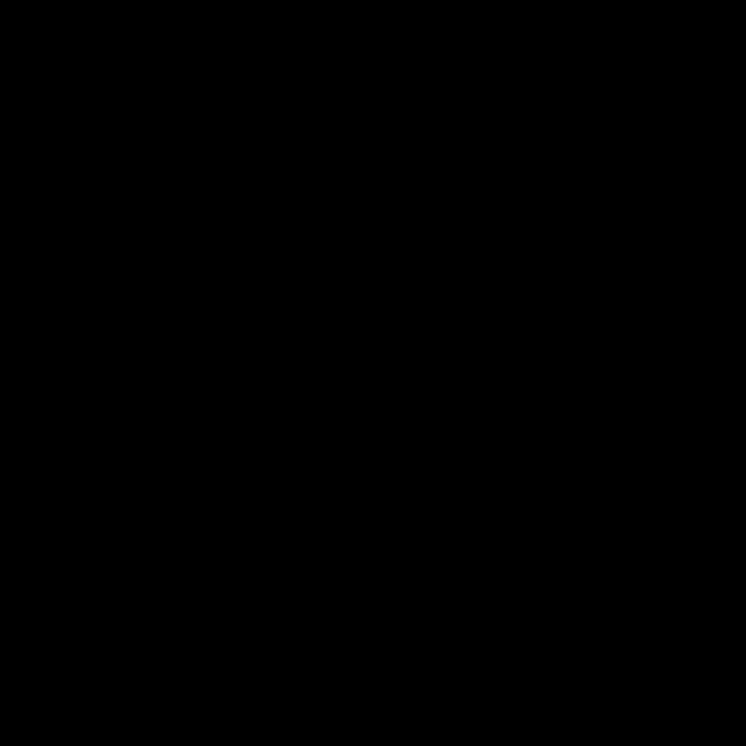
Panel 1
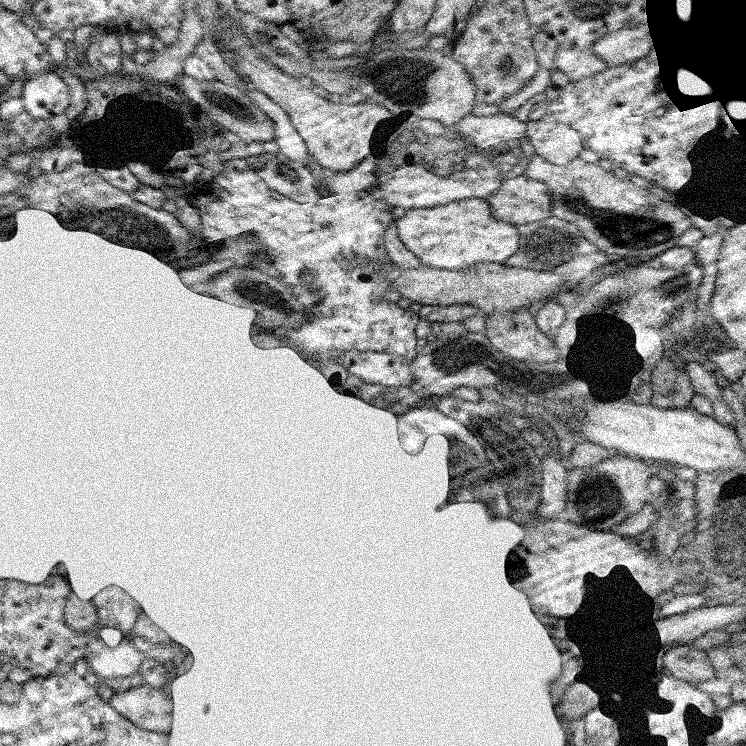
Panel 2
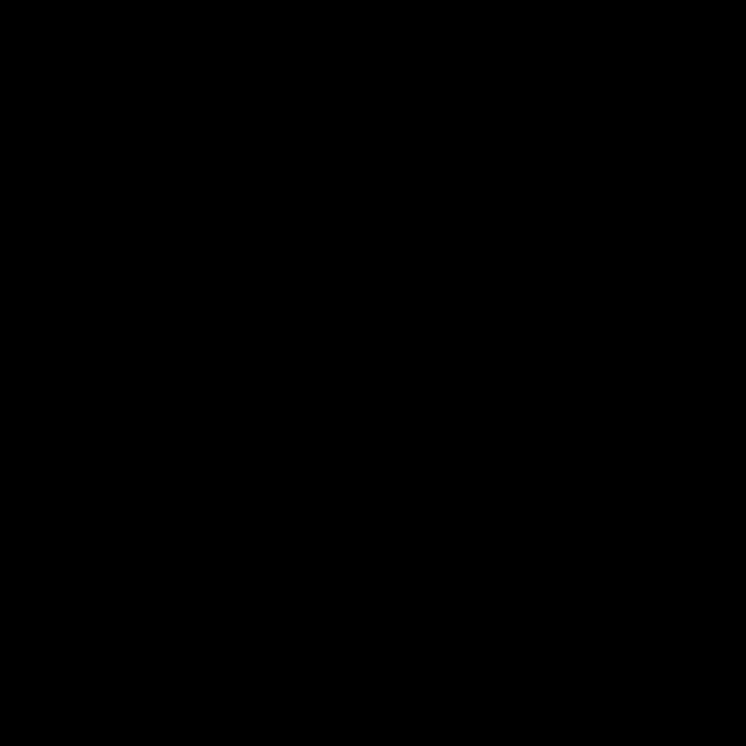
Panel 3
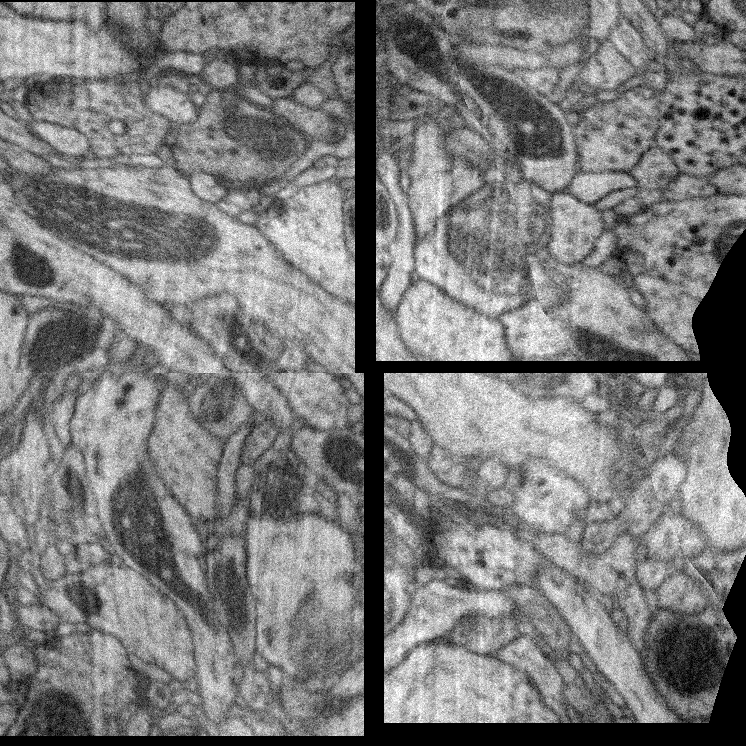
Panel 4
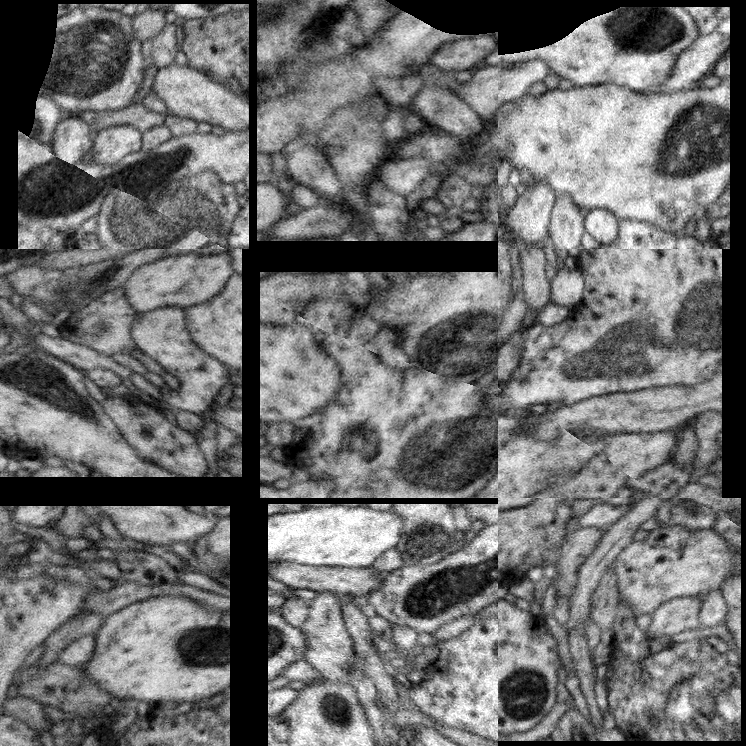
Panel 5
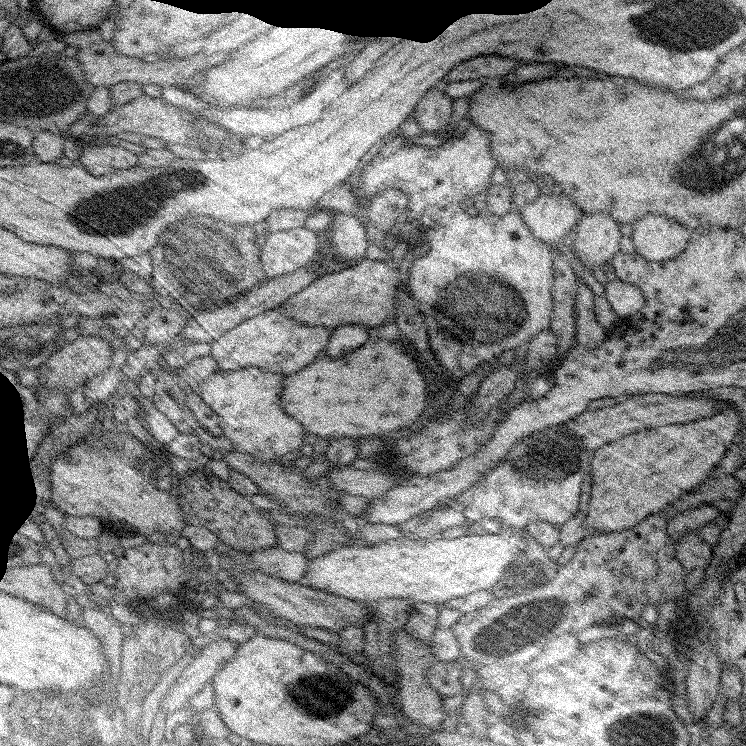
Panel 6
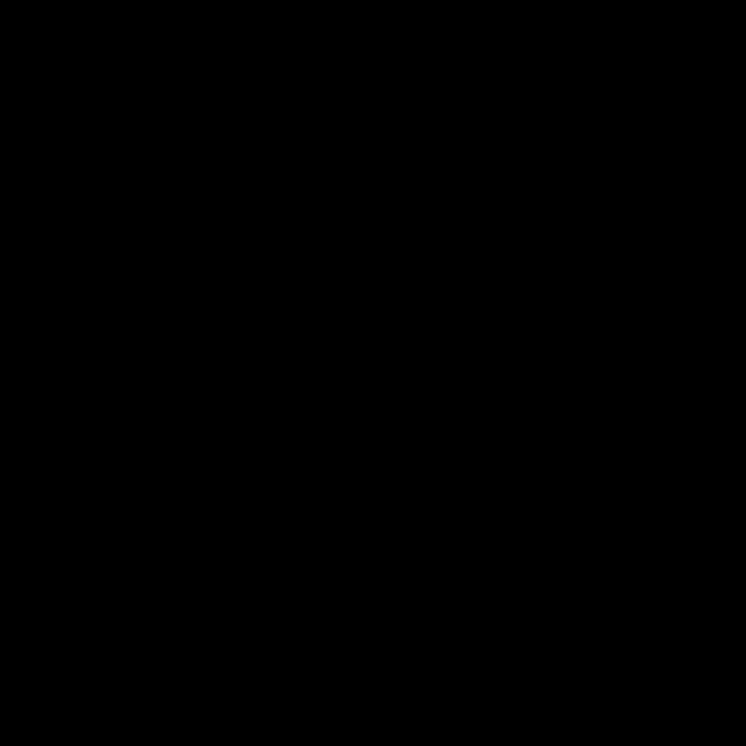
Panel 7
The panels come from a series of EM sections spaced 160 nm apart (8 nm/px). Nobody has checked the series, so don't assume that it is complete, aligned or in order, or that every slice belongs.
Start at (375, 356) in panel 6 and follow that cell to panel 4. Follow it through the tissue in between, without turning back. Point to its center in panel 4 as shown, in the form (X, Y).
(428, 322)

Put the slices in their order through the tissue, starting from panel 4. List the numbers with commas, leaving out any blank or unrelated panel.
4, 2, 5, 6

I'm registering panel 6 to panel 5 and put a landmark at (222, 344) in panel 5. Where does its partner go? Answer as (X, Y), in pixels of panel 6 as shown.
(301, 412)

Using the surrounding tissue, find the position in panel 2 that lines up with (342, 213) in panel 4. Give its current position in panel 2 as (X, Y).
(275, 183)

